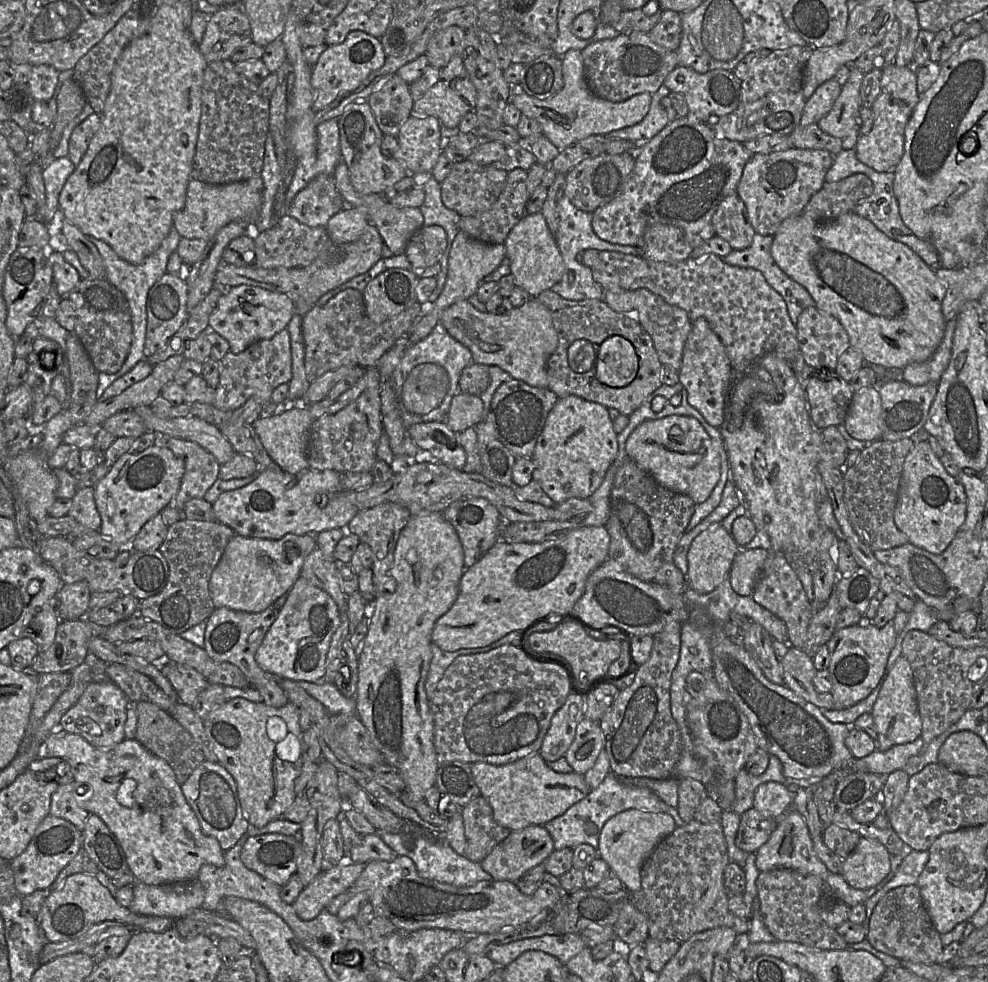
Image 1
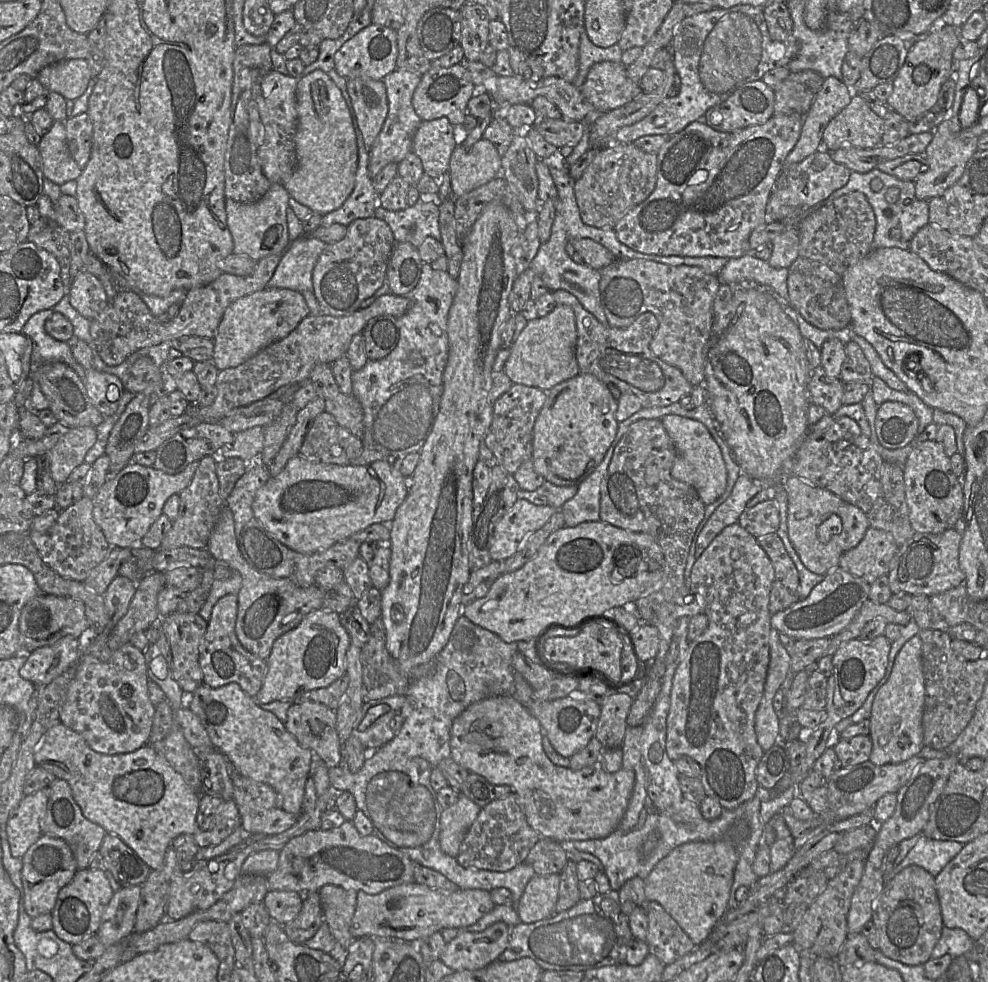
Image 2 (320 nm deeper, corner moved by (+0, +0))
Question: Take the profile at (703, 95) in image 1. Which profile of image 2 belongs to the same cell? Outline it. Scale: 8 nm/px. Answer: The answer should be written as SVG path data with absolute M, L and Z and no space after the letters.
M762 80L746 83L727 100L704 114L705 122L716 131L732 132L767 122L774 111L774 91Z

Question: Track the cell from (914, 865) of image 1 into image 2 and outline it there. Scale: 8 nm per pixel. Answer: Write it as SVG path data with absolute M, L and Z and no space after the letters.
M921 836L900 865L886 875L886 882L908 866L920 866L936 877L962 850L965 844L951 840L934 840Z

